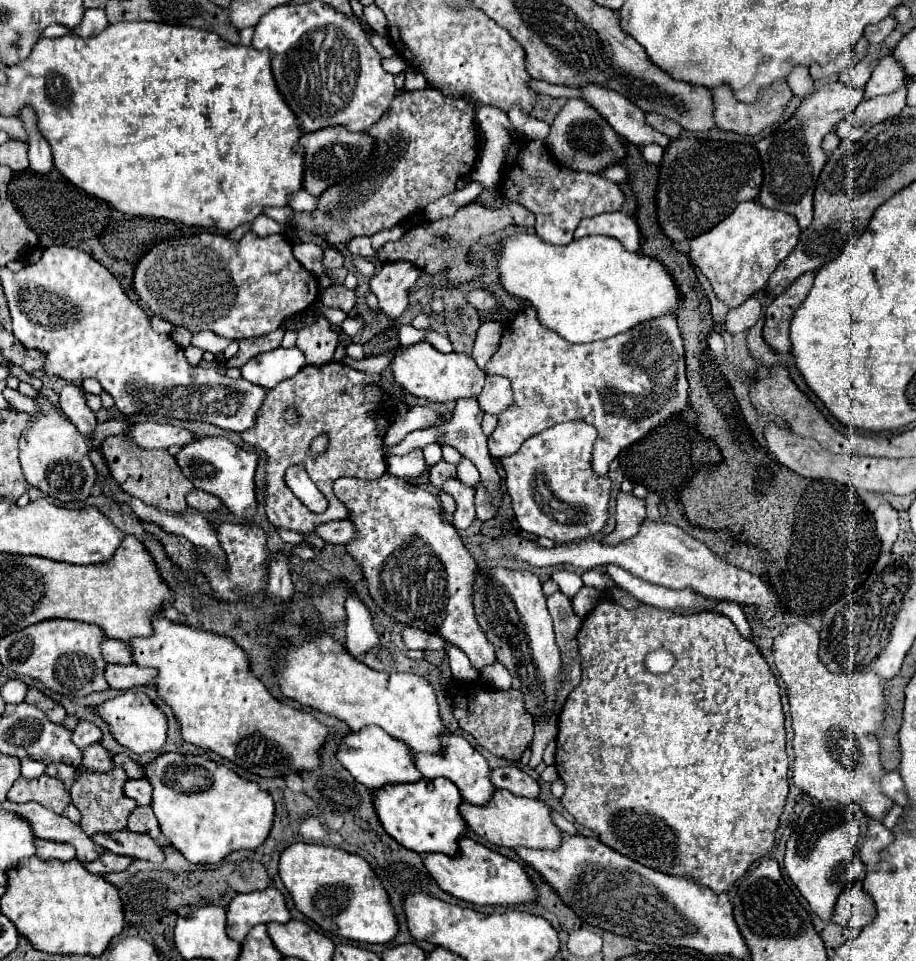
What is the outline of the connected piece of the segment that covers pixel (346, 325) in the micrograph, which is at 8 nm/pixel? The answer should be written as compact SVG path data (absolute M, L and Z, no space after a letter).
M347 317L347 319L341 323L341 327L343 327L343 331L345 331L347 335L355 337L357 333L363 331L363 321L361 321L359 317Z

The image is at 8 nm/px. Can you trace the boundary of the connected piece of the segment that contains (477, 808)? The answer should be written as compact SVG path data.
M495 789L493 799L487 805L471 805L467 801L461 803L461 817L469 825L469 829L481 839L503 845L503 847L533 847L533 849L557 849L561 841L561 831L553 823L549 807L539 799L523 799L509 791Z

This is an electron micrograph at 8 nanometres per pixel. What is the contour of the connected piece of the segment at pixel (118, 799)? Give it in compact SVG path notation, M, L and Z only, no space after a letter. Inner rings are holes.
M113 767L107 773L83 773L73 783L71 797L73 797L73 805L83 815L81 829L85 833L89 833L89 835L93 835L97 831L111 833L111 831L121 831L127 827L127 817L137 807L137 803L133 799L125 797L125 793L123 793L125 781L127 781L127 775L119 767Z

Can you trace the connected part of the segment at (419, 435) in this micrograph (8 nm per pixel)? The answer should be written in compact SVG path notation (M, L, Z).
M428 428L425 430L417 430L408 433L405 438L397 444L397 447L393 449L383 449L383 453L386 457L389 456L404 456L416 448L423 449L430 443L435 443L437 440L437 429Z

